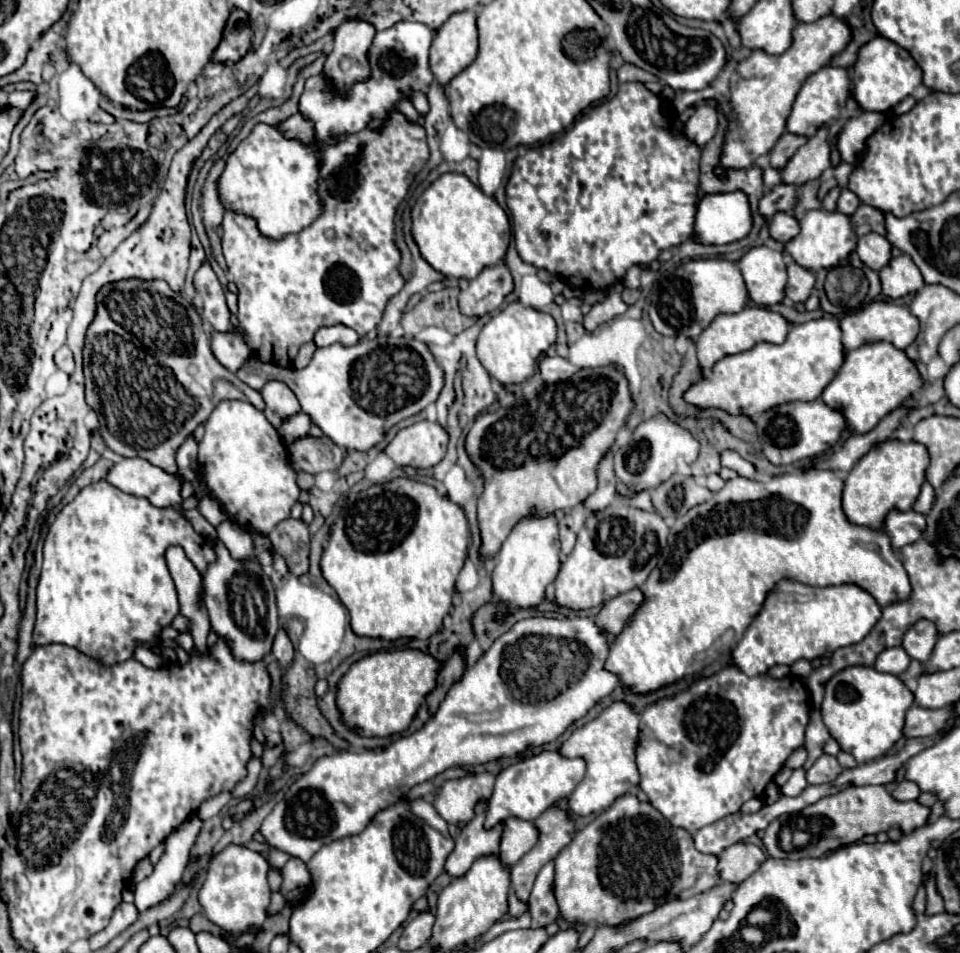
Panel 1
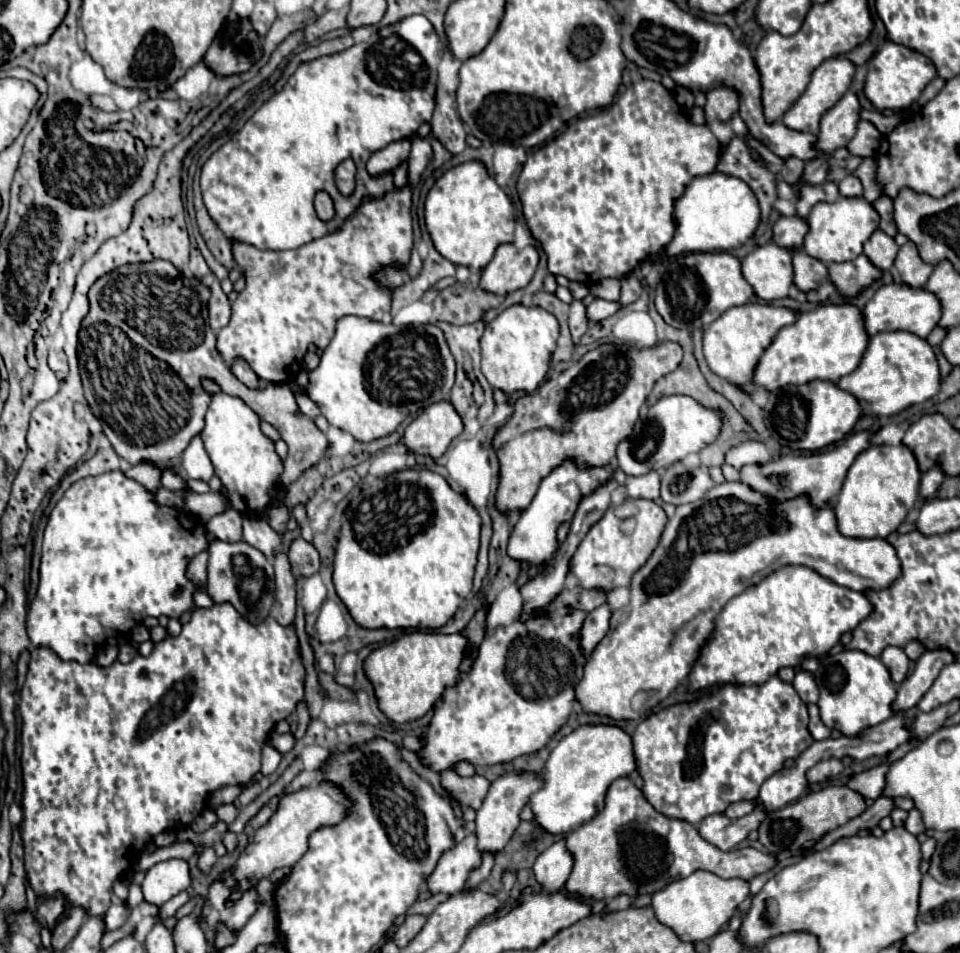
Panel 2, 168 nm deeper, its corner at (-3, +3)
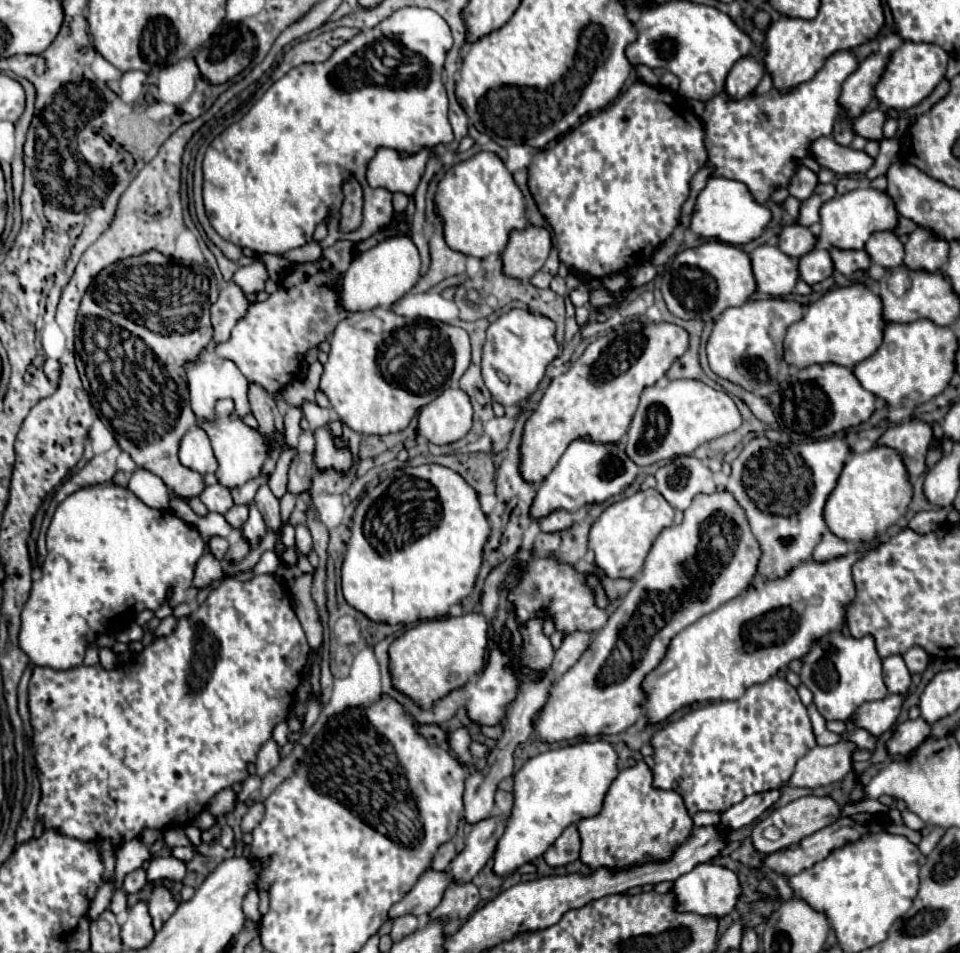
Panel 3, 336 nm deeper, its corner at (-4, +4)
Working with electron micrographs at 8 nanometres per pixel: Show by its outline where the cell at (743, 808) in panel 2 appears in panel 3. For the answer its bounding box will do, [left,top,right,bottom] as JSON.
[691,813,719,827]

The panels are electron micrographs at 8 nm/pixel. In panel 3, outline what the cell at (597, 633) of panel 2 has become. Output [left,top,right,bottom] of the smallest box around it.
[551,631,591,675]

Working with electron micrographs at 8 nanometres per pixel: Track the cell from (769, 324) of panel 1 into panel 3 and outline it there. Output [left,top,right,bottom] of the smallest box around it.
[707,299,803,395]

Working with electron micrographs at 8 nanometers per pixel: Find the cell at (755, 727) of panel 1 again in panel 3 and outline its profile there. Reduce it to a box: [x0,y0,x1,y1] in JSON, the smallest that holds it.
[651,675,817,815]

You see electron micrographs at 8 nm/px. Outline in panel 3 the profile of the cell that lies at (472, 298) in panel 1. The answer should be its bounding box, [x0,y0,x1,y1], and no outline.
[503,225,551,279]

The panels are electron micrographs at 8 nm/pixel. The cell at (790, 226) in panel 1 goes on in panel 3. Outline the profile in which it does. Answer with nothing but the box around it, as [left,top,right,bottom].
[779,223,815,257]

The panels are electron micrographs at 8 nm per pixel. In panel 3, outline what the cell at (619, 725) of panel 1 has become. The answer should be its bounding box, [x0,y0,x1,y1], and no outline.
[493,741,617,877]

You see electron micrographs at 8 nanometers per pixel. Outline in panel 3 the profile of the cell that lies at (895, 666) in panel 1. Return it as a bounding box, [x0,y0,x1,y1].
[883,655,911,695]

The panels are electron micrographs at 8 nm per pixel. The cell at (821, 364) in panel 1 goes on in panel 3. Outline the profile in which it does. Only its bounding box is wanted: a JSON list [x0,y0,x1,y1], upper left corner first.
[785,283,885,367]

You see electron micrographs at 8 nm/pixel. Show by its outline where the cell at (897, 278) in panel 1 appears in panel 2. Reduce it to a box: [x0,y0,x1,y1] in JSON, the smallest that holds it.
[894,242,932,288]

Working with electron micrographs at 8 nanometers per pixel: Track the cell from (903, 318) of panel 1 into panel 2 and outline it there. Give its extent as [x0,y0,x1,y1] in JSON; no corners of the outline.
[862,282,942,338]

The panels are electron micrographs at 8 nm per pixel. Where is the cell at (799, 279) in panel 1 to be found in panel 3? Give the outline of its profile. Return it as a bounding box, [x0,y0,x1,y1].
[799,247,833,285]

